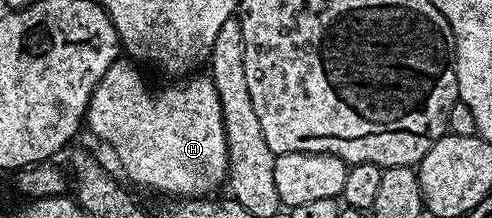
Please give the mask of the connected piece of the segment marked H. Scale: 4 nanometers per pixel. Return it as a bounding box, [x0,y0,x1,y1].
[85,59,227,199]

